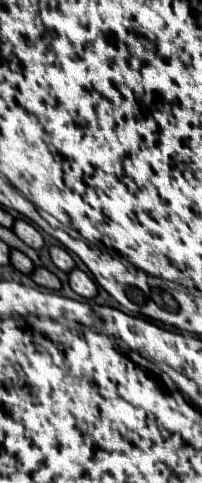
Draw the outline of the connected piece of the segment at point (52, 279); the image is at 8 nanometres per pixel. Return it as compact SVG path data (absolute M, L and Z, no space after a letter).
M37 267L37 269L31 273L31 279L33 279L37 285L45 287L45 289L51 289L51 291L59 291L59 289L61 289L59 277L53 275L51 271L43 269L43 267Z

